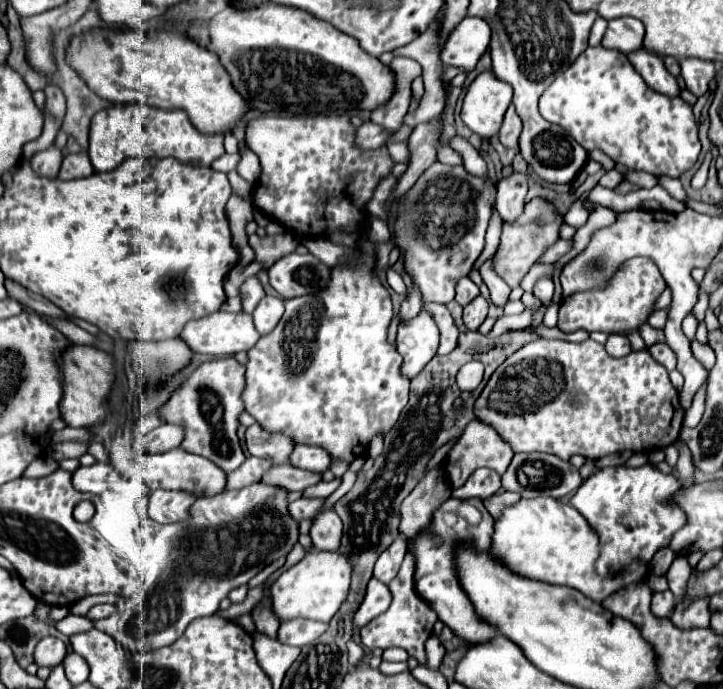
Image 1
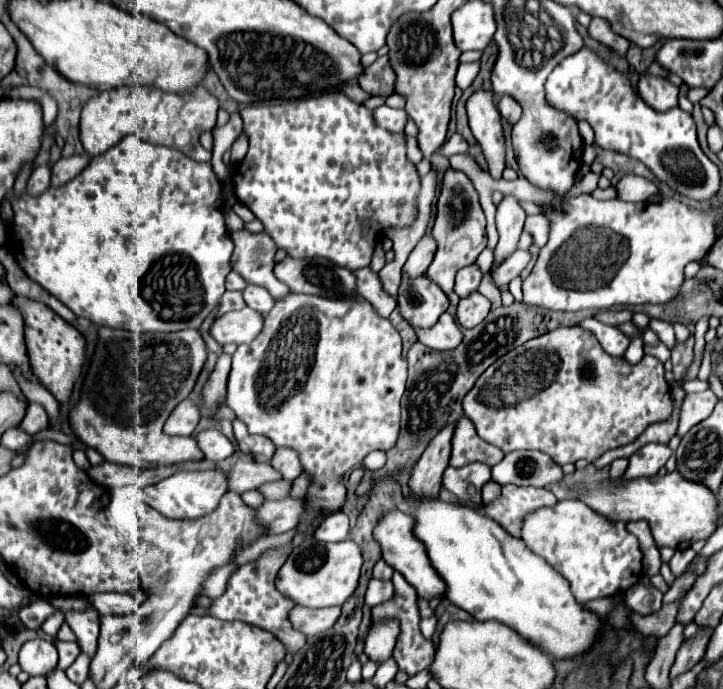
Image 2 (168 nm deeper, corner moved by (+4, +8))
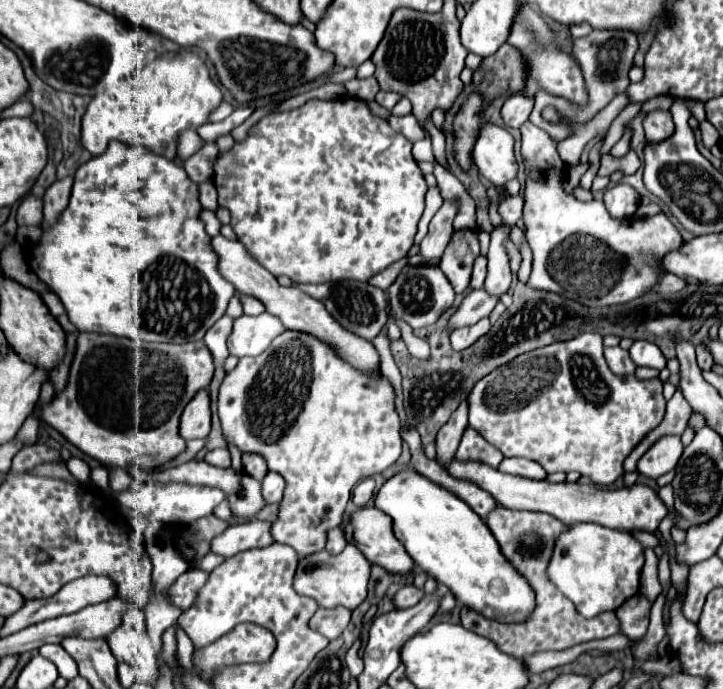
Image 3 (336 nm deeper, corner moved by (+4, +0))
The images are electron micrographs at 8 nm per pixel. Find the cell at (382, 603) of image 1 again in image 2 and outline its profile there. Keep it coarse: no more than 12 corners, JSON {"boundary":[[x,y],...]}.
{"boundary":[[371,579],[365,605],[373,607],[391,599],[391,581]]}

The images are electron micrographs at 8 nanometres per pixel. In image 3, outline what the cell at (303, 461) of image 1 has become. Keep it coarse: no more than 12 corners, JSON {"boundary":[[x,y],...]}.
{"boundary":[[277,473],[261,481],[265,503],[279,503],[285,481]]}

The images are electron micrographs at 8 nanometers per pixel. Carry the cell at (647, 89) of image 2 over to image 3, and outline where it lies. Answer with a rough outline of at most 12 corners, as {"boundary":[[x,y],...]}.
{"boundary":[[669,111],[645,115],[643,127],[649,143],[673,135],[675,123]]}

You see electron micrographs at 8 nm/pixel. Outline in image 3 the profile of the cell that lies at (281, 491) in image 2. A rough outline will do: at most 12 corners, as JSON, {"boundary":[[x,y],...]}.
{"boundary":[[243,475],[237,495],[227,497],[231,513],[255,515],[265,507],[261,483]]}

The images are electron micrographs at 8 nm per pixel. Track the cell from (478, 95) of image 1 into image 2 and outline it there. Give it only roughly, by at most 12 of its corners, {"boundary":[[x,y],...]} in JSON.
{"boundary":[[477,89],[465,103],[469,127],[493,179],[505,169],[501,115],[493,93]]}

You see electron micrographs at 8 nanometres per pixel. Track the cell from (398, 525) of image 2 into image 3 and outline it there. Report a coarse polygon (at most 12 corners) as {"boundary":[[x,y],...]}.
{"boundary":[[375,507],[351,513],[345,539],[375,565],[407,573],[413,559]]}

